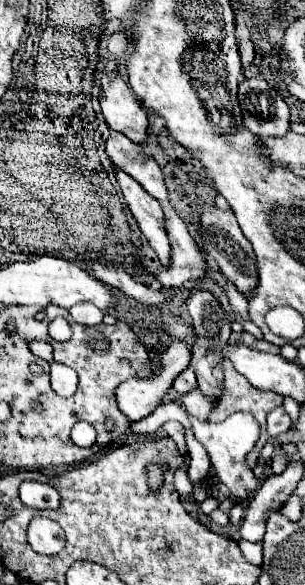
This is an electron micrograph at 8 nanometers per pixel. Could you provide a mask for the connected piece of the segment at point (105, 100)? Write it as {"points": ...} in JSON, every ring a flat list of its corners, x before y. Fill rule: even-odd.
{"points":[[115,76,101,90,99,102,111,130,129,136,137,144,143,144,147,140,147,112,141,108,141,102,135,98,131,86,123,78]]}

